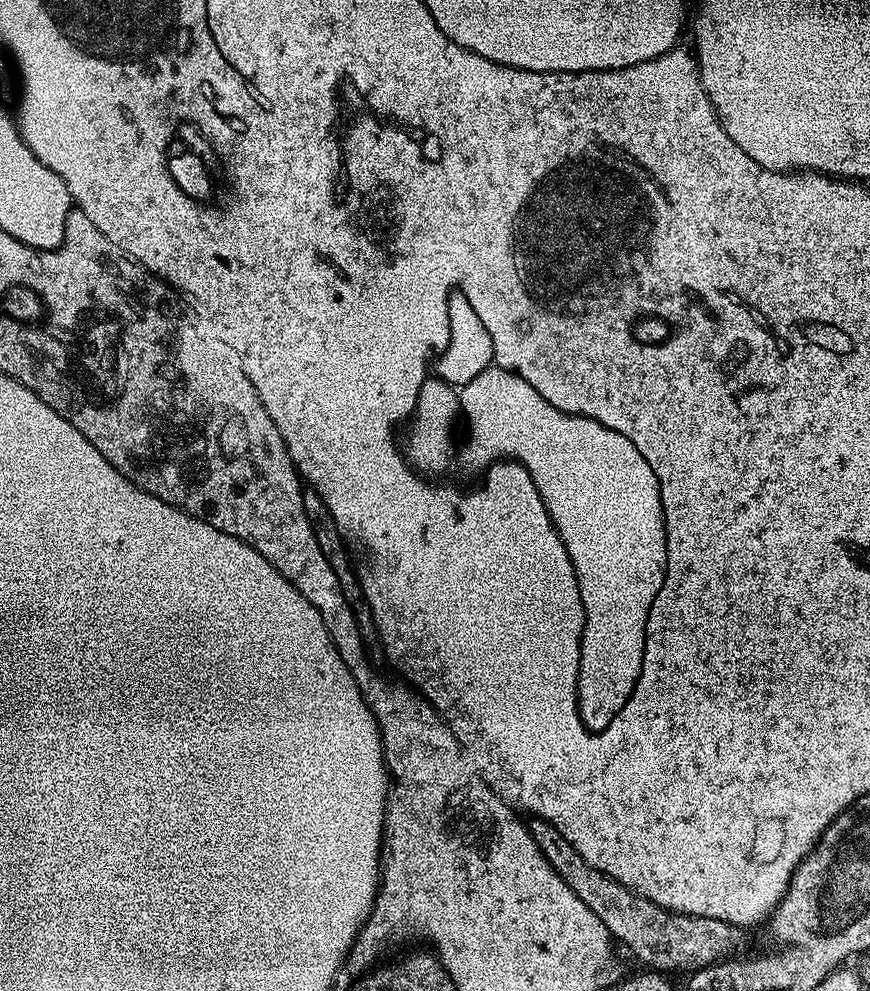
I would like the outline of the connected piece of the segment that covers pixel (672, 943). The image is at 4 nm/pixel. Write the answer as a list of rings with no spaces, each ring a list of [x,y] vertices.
[[[532,818],[527,821],[528,832],[534,838],[539,848],[557,864],[560,872],[568,875],[569,882],[574,882],[574,887],[582,890],[585,898],[590,898],[593,906],[598,906],[606,919],[612,923],[614,930],[618,930],[625,938],[630,938],[633,946],[638,946],[638,951],[651,960],[656,960],[661,970],[668,968],[688,968],[687,970],[699,970],[715,963],[732,944],[733,925],[715,920],[714,918],[702,918],[691,916],[685,912],[670,912],[667,908],[658,906],[645,896],[632,892],[625,884],[610,878],[602,870],[596,870],[558,834],[558,830],[548,820]]]

